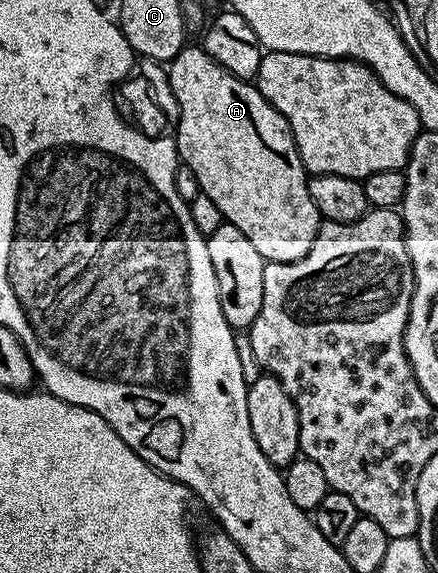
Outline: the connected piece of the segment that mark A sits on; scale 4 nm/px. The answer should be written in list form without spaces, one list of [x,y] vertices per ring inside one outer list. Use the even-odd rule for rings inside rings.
[[[191,47],[182,48],[173,61],[169,62],[168,76],[172,91],[176,95],[176,103],[180,107],[180,115],[176,122],[176,128],[178,128],[178,133],[176,132],[178,155],[181,164],[192,167],[192,172],[198,180],[200,192],[208,195],[208,199],[212,199],[212,203],[216,203],[216,207],[220,207],[223,218],[229,224],[240,227],[240,231],[244,231],[244,235],[248,235],[252,247],[256,247],[256,251],[260,251],[263,261],[295,261],[304,255],[308,255],[312,243],[318,238],[320,218],[316,211],[316,203],[312,203],[312,195],[308,195],[308,174],[302,165],[294,136],[289,123],[284,119],[284,115],[280,115],[280,111],[276,111],[276,107],[272,107],[272,103],[268,103],[268,99],[264,99],[264,95],[258,89],[257,84],[234,77],[227,69],[220,67],[220,63],[213,61],[206,54],[205,49],[201,47],[195,47],[195,49],[191,49]]]

